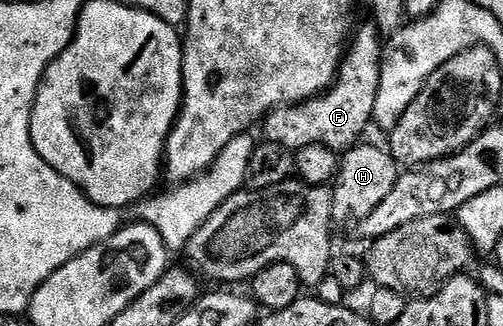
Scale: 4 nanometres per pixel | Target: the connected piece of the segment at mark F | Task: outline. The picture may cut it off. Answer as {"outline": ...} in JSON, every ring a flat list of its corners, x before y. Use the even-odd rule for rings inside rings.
{"outline":[[374,25,358,27,349,49,344,53,343,60,339,64,339,72,335,76,334,82,321,94,308,98,305,102,296,102,294,106,282,106,279,110,272,110,265,119,267,126,268,143,282,148,287,152,294,152,305,148,309,144,321,144,330,150,342,152,358,143,359,138,370,127,373,122,373,104,377,104,377,88,379,87,379,77,381,76,381,64,383,63,383,52,385,49,384,39,380,31]]}

